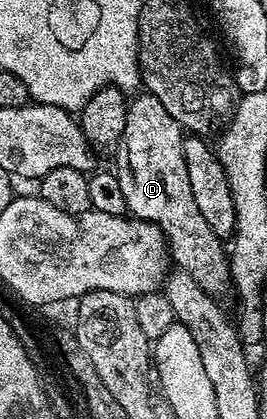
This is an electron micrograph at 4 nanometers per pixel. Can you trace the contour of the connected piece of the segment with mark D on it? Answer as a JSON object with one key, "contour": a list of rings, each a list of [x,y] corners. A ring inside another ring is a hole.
{"contour":[[[148,94],[138,96],[136,95],[134,97],[136,100],[132,99],[127,105],[125,130],[121,134],[118,149],[114,153],[116,156],[113,171],[116,178],[120,180],[122,193],[125,194],[127,212],[132,217],[155,224],[162,229],[168,240],[168,247],[174,263],[180,269],[191,274],[202,290],[212,294],[230,293],[233,288],[231,266],[228,253],[225,251],[224,241],[217,234],[213,234],[213,230],[209,230],[209,222],[205,222],[201,210],[197,210],[197,202],[193,202],[193,190],[189,187],[189,174],[183,154],[185,131],[182,125],[169,116],[168,111],[161,106],[161,102],[157,98]]]}

